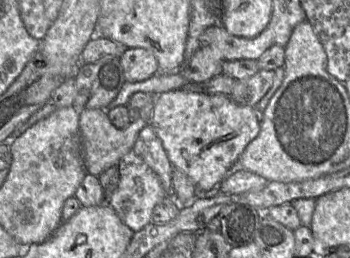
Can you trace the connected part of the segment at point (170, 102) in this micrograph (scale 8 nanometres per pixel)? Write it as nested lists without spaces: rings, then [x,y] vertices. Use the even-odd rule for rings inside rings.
[[[181,88],[159,94],[149,124],[162,142],[170,163],[184,172],[198,193],[218,187],[229,174],[246,146],[260,132],[260,115],[255,107],[242,106],[222,94]]]

